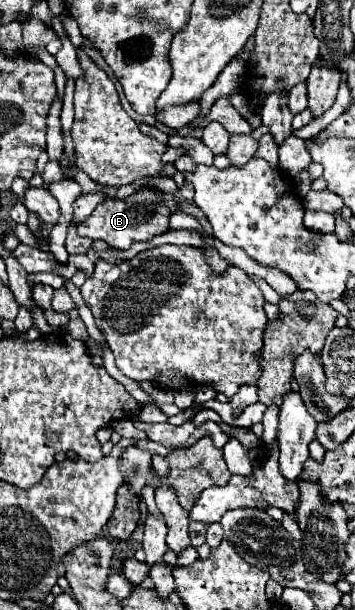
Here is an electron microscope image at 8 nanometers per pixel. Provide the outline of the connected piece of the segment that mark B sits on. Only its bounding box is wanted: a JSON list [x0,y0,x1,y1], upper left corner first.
[78,188,172,250]

